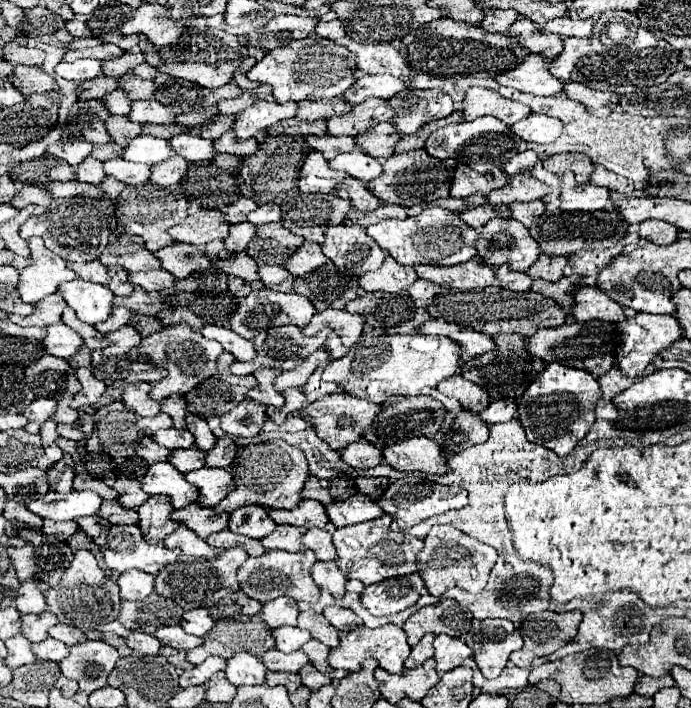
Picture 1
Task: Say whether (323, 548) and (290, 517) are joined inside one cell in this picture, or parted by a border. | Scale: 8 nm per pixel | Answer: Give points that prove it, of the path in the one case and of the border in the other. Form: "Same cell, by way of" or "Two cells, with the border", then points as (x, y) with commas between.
Two cells, with the border (302, 529), (323, 528), (329, 523), (329, 521)

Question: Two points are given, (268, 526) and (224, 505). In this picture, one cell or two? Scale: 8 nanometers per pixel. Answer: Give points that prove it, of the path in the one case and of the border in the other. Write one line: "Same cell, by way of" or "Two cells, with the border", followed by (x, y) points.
Two cells, with the border (230, 514), (237, 508), (248, 505), (261, 505), (269, 508)

